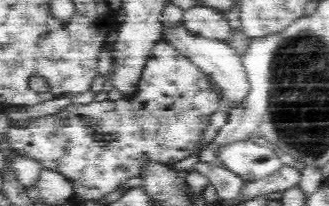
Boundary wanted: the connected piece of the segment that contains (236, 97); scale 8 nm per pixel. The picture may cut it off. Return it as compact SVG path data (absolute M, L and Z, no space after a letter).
M183 26L163 29L161 39L174 42L175 47L181 49L184 55L188 56L194 64L211 77L221 95L220 108L229 111L234 107L242 107L248 101L252 86L242 63L243 55L240 55L228 42L190 35Z

